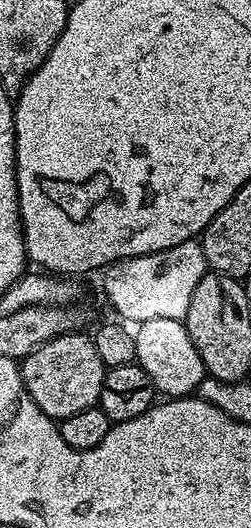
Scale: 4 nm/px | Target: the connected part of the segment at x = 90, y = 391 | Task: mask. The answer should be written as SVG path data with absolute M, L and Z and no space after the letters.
M89 334L61 335L35 347L34 352L21 360L22 380L36 405L48 418L61 421L80 413L80 409L95 406L102 392L107 367L96 353L96 345Z

